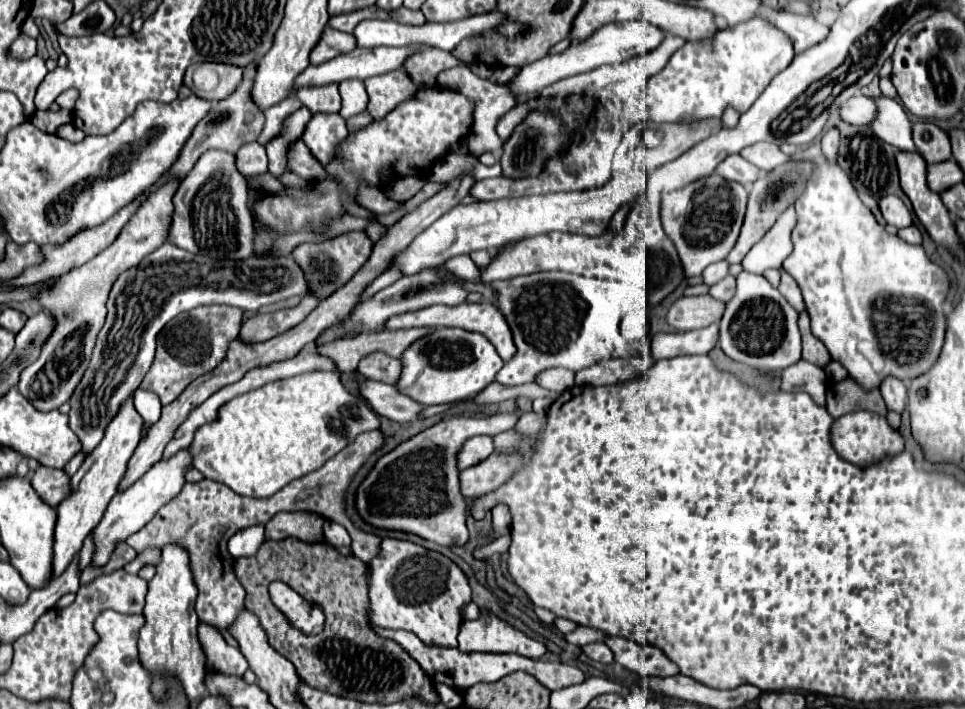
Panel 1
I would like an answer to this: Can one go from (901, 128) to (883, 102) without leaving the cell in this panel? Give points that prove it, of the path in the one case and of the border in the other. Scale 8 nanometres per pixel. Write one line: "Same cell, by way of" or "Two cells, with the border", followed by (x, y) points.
Same cell, by way of (889, 115)

